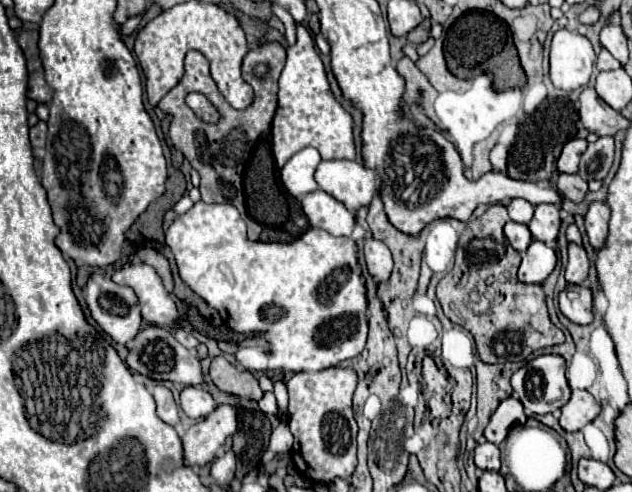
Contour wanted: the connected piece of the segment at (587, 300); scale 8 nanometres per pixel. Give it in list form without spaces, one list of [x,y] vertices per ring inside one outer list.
[[[568,284],[560,294],[558,294],[560,310],[566,318],[570,318],[576,324],[590,324],[594,318],[592,312],[592,290],[584,284],[572,286]]]

